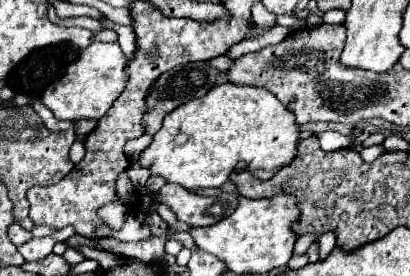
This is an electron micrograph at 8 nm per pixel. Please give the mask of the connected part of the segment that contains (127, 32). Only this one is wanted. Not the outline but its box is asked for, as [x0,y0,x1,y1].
[99,17,135,57]

